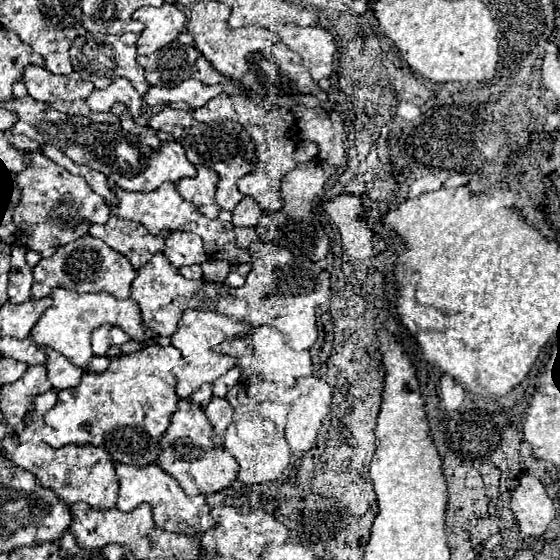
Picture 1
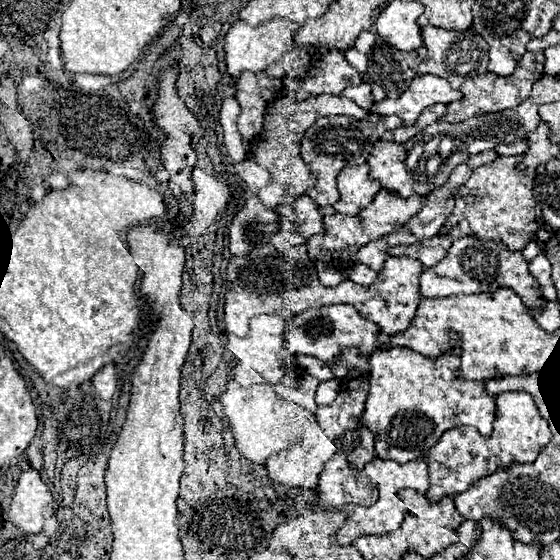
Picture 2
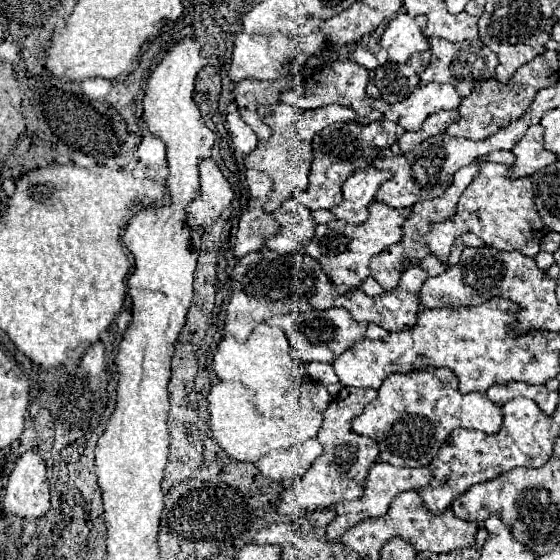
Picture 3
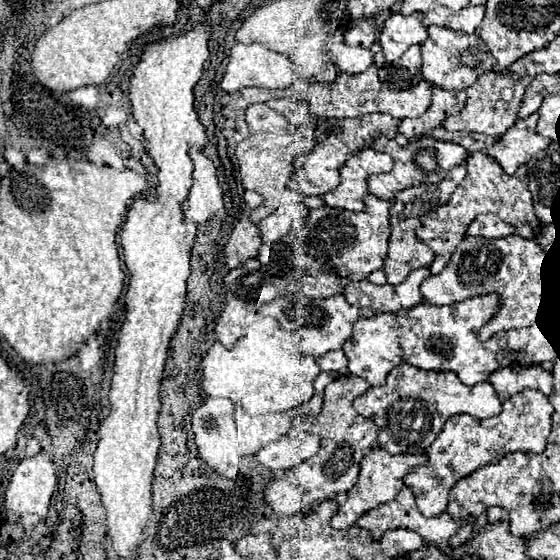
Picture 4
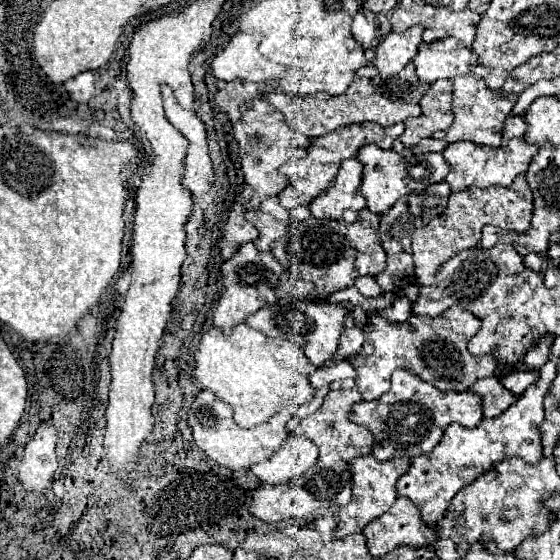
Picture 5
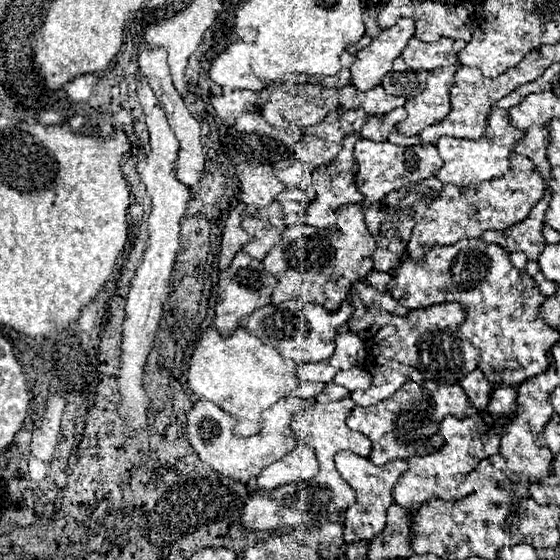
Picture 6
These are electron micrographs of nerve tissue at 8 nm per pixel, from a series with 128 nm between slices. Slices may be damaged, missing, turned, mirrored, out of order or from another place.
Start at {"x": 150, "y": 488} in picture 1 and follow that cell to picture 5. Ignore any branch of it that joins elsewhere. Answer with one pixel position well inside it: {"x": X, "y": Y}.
{"x": 373, "y": 484}

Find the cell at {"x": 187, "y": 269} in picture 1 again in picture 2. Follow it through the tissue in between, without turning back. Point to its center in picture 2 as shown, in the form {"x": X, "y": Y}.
{"x": 364, "y": 276}

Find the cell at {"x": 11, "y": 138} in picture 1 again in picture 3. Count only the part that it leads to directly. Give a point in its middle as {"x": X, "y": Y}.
{"x": 504, "y": 158}

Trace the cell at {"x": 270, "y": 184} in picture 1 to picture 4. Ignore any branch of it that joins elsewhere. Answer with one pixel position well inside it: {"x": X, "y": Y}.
{"x": 275, "y": 154}

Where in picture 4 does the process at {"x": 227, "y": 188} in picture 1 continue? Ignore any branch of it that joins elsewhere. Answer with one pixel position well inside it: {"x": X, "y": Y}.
{"x": 319, "y": 173}

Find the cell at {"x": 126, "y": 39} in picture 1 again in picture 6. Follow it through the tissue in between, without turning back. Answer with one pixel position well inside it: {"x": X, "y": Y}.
{"x": 419, "y": 56}

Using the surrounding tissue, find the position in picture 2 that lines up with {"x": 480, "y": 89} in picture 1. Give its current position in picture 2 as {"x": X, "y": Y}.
{"x": 80, "y": 86}

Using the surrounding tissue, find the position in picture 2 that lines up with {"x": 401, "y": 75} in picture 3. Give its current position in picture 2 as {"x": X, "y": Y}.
{"x": 394, "y": 68}

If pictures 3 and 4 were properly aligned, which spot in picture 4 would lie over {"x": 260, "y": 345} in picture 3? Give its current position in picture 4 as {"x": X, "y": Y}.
{"x": 262, "y": 334}

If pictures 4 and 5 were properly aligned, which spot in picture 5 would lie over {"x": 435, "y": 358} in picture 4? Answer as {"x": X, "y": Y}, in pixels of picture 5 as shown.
{"x": 433, "y": 369}

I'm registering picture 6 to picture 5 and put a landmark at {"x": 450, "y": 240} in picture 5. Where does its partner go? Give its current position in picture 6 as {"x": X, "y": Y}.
{"x": 446, "y": 233}

